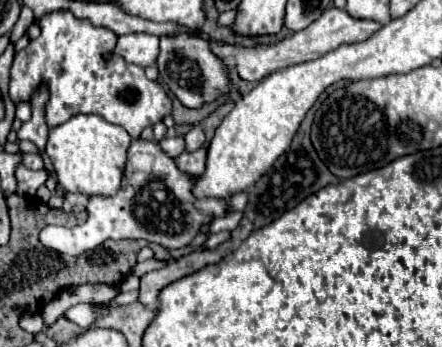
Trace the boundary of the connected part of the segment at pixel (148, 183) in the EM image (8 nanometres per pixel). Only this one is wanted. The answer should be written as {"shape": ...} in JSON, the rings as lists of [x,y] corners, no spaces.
{"shape":[[[135,139],[129,149],[127,149],[127,165],[123,173],[123,183],[121,189],[113,197],[91,197],[87,203],[87,221],[77,227],[61,227],[61,225],[47,225],[39,233],[39,241],[53,251],[59,253],[69,253],[69,255],[81,255],[83,251],[99,247],[105,239],[145,239],[149,243],[157,243],[163,249],[181,249],[187,247],[205,225],[209,225],[217,217],[225,217],[231,197],[225,199],[197,199],[193,195],[193,187],[199,177],[183,173],[177,165],[175,159],[169,157],[157,141],[145,141],[145,139]]]}

